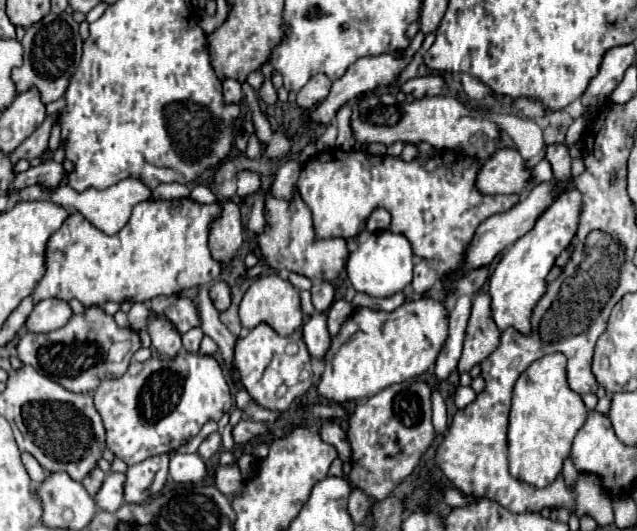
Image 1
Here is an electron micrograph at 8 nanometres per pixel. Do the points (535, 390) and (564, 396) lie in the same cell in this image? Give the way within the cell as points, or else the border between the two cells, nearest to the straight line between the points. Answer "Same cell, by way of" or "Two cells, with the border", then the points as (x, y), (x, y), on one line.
Same cell, by way of (547, 412)

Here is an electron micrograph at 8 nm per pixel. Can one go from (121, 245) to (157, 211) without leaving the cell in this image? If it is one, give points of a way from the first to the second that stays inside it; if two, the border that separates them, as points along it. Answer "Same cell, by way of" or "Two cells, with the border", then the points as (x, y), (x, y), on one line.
Same cell, by way of (140, 231)

